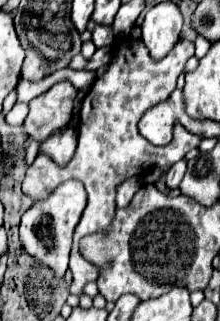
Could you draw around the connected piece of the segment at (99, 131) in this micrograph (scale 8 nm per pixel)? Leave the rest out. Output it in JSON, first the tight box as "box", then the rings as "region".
{"box":[22,38,200,296],"region":[[[120,38],[108,70],[100,78],[96,78],[96,82],[92,84],[90,92],[82,102],[80,126],[78,126],[78,148],[74,158],[66,166],[58,166],[50,156],[38,152],[36,160],[30,164],[26,178],[22,182],[22,192],[32,200],[46,198],[58,184],[70,178],[80,180],[88,194],[88,204],[80,218],[80,226],[74,232],[74,244],[70,254],[70,270],[74,276],[70,284],[70,294],[82,296],[84,286],[88,282],[96,282],[100,276],[100,268],[80,256],[78,244],[84,236],[110,226],[116,212],[116,202],[114,202],[116,188],[132,176],[144,176],[144,172],[150,170],[152,166],[160,166],[164,172],[170,170],[172,164],[182,160],[186,152],[190,152],[200,144],[198,136],[190,134],[178,122],[174,124],[174,138],[166,146],[152,146],[146,138],[138,134],[138,128],[136,128],[138,120],[148,108],[170,98],[170,94],[176,90],[176,80],[184,72],[184,64],[190,56],[194,56],[194,44],[188,40],[178,40],[178,44],[166,54],[166,58],[162,58],[160,62],[154,62],[148,56],[142,42],[132,44],[128,38]]]}

